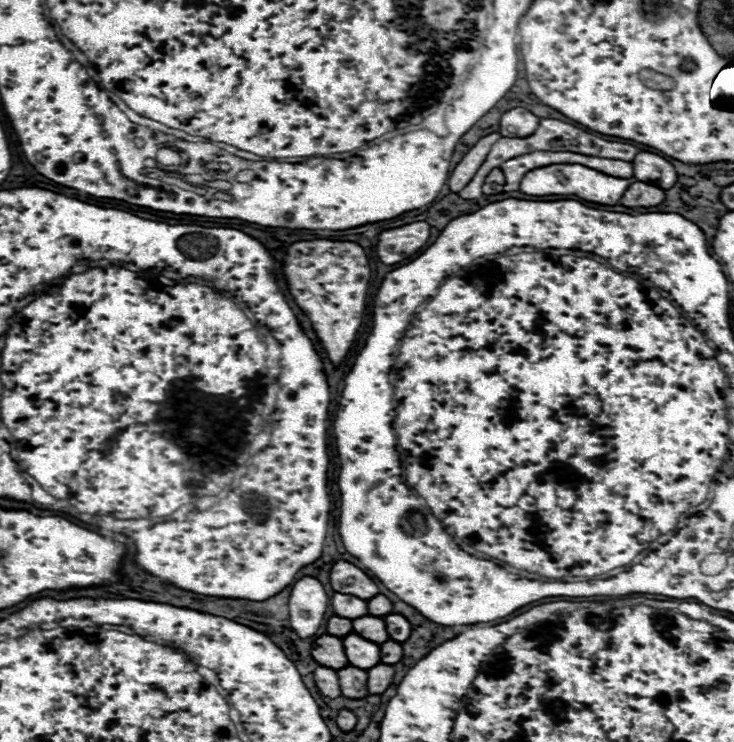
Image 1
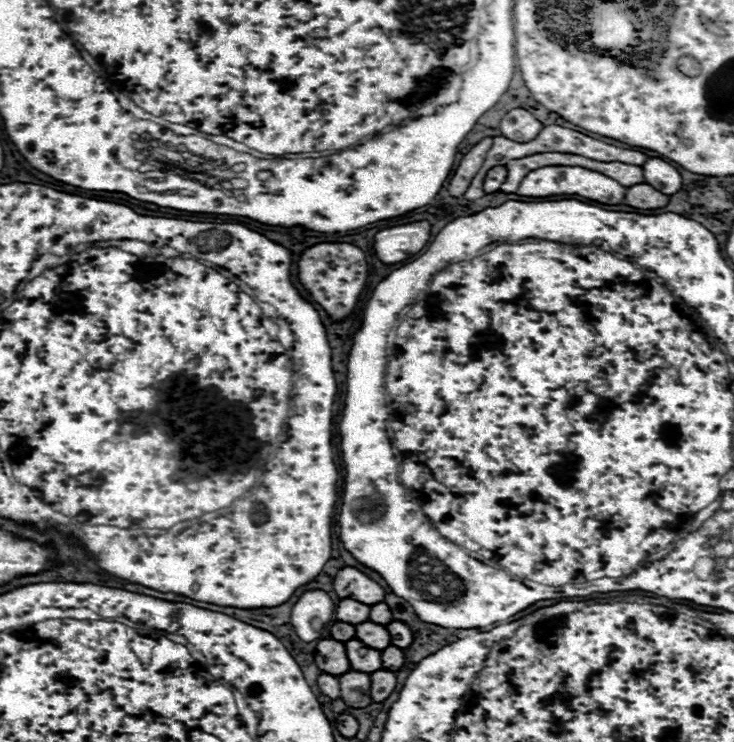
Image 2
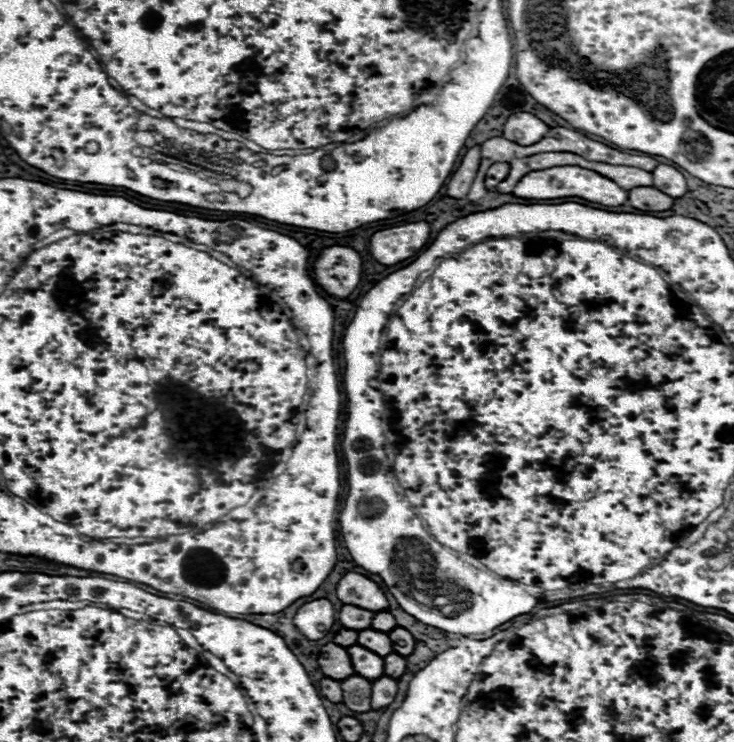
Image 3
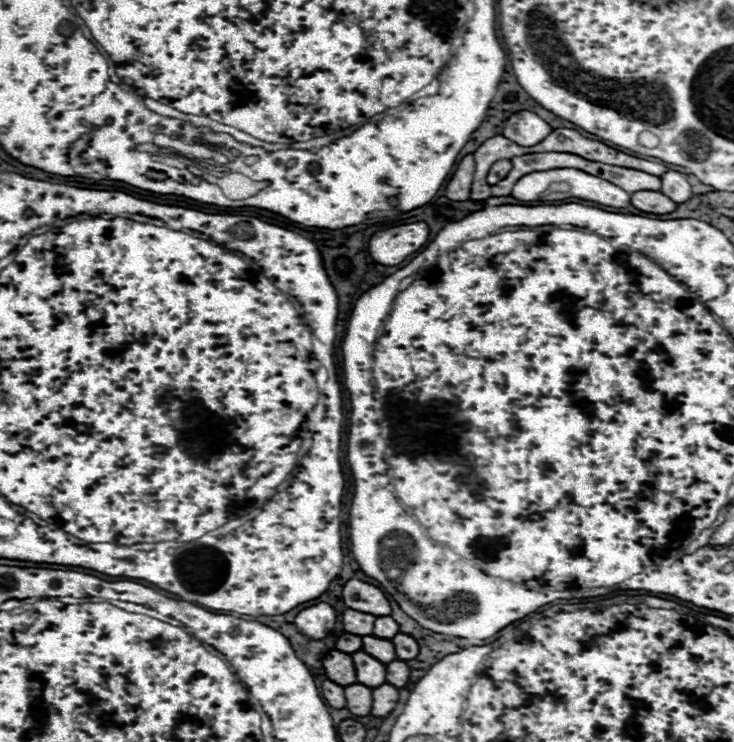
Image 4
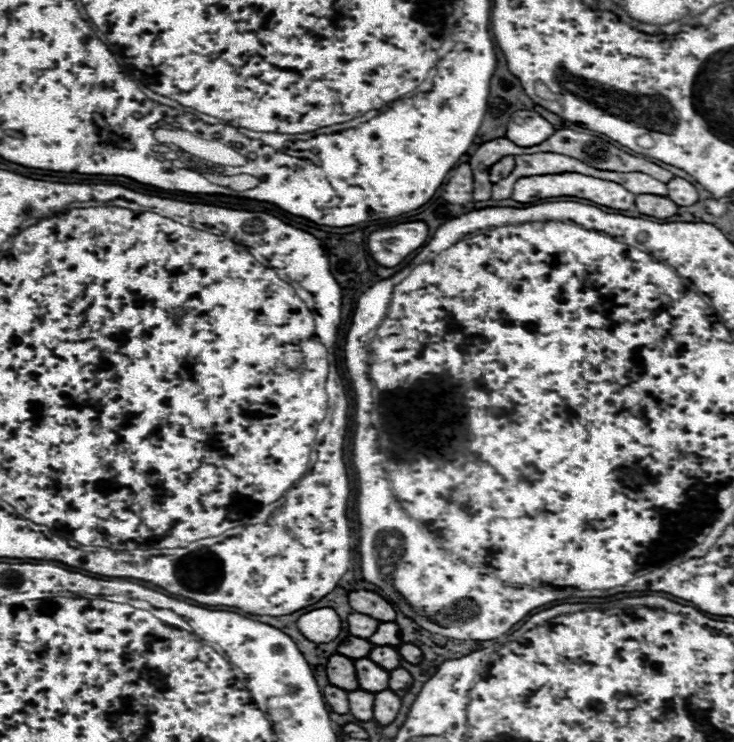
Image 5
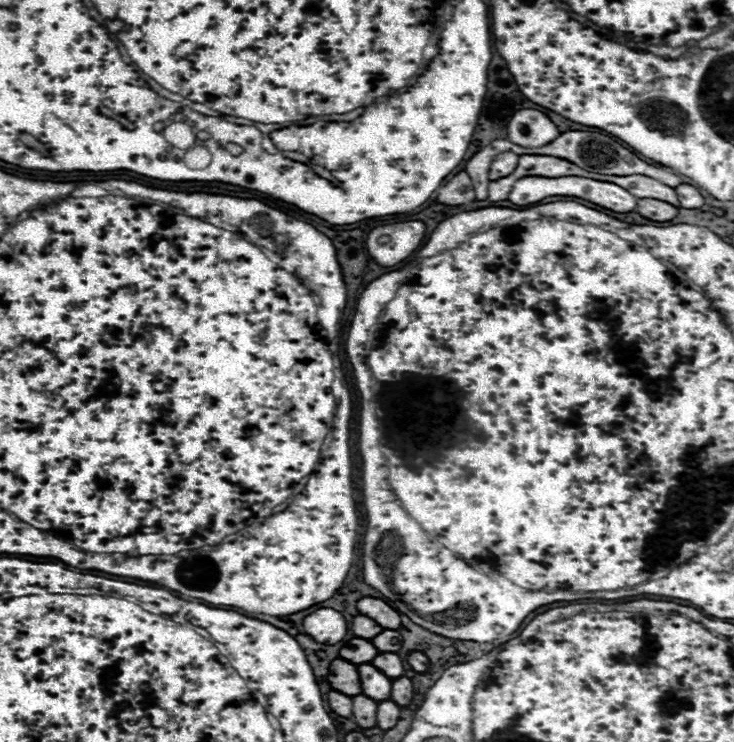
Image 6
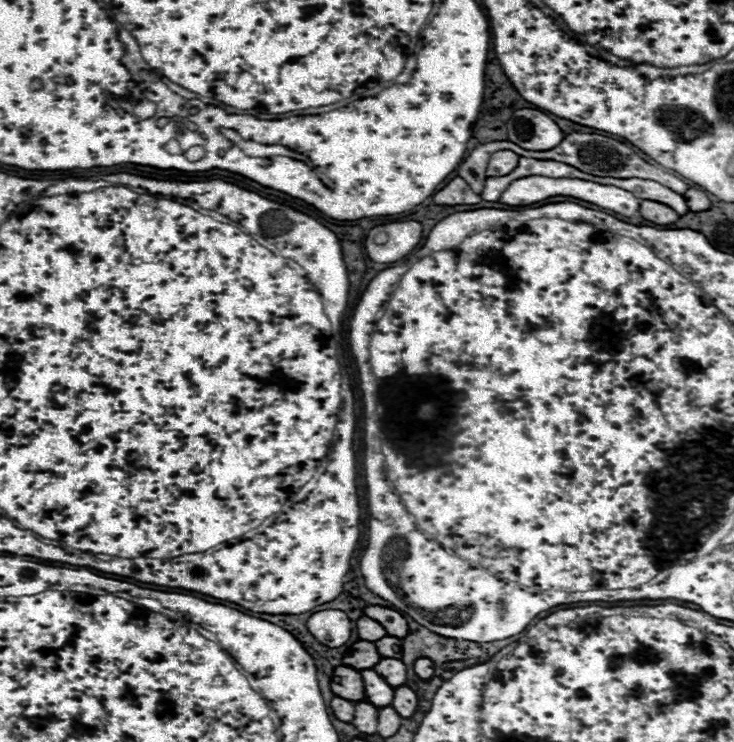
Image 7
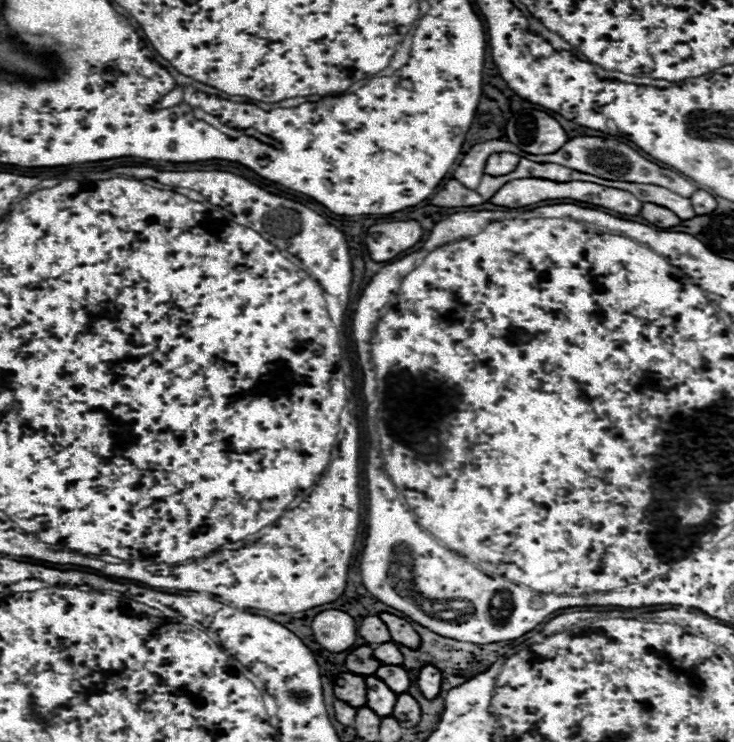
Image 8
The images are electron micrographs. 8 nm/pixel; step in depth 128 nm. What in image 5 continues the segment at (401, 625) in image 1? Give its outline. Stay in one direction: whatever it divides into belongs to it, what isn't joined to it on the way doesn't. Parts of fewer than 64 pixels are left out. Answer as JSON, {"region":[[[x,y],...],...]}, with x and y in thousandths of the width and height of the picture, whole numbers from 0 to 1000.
{"region":[[[548,868],[548,871],[542,873],[542,879],[545,879],[545,884],[548,884],[553,892],[559,892],[559,895],[572,895],[572,889],[575,889],[575,879],[572,879],[572,873],[567,873],[564,868]]]}

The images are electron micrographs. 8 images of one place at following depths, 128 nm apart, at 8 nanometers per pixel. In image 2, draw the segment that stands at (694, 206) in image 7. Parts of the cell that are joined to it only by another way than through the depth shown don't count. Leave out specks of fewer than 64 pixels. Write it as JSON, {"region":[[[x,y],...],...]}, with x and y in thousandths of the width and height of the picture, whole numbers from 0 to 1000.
{"region":[[[886,213],[875,226],[877,226],[880,245],[888,248],[891,253],[899,253],[899,259],[913,264],[913,261],[921,261],[926,256],[929,237],[916,221],[910,221],[899,213]]]}

